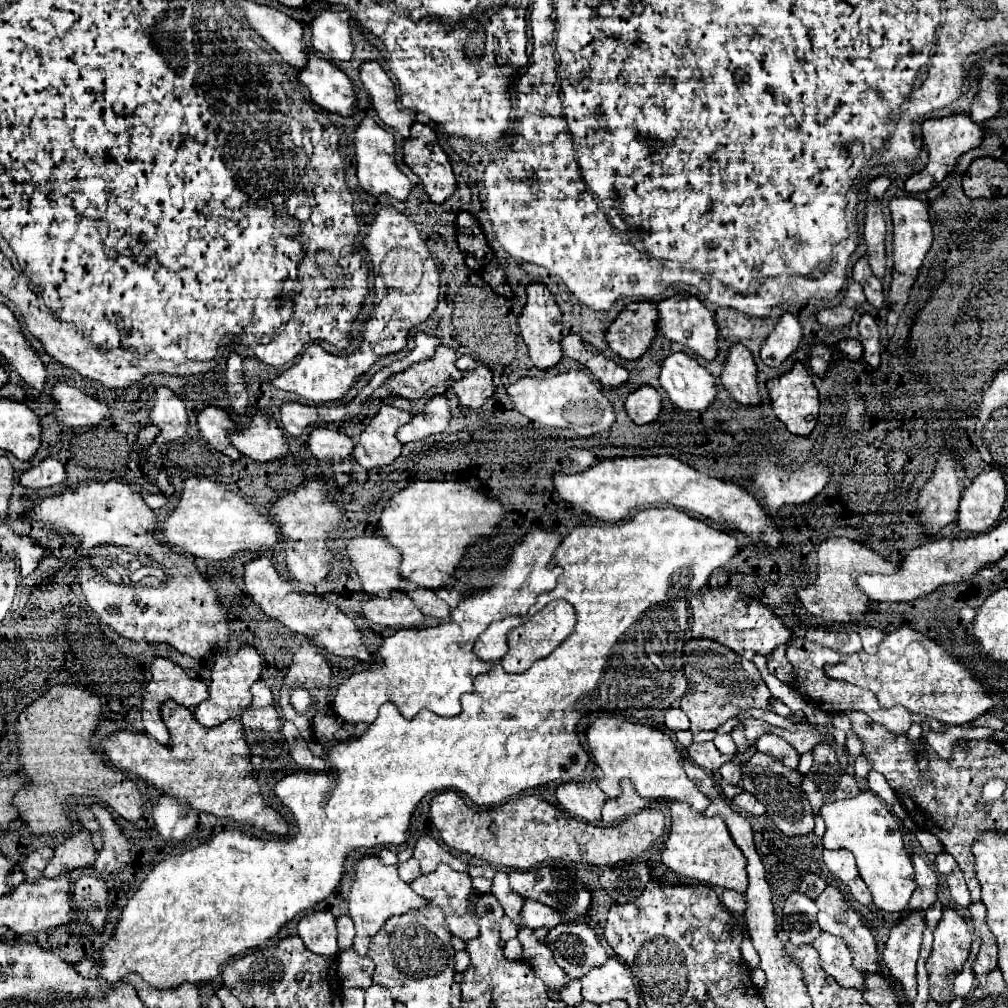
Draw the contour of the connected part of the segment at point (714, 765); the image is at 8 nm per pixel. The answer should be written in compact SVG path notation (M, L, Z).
M714 742L692 744L692 746L688 748L688 756L690 756L690 760L694 760L698 766L702 766L702 768L708 770L708 772L718 772L722 764L726 764L726 762L732 760L732 756L722 754L722 752L714 746Z

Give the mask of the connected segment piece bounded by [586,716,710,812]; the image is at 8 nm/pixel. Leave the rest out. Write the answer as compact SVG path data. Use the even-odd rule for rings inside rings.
M602 716L594 722L594 726L588 728L586 736L594 762L604 772L604 780L600 780L598 786L608 798L616 798L620 794L620 780L628 778L644 798L680 800L696 812L704 812L710 806L710 798L706 798L686 776L682 768L682 752L666 732L654 726L634 724L624 718Z

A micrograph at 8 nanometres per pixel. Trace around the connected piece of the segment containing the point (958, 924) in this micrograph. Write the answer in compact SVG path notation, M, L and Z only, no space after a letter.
M944 910L942 912L942 920L934 930L934 950L932 956L926 962L928 974L930 974L930 996L940 1004L946 1004L952 1000L952 982L954 982L954 972L962 968L962 964L968 960L970 954L970 946L974 940L974 932L970 922L966 922L956 910Z

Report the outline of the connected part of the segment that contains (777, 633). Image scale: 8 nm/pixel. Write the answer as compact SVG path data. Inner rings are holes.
M716 588L690 594L688 608L692 612L692 638L704 636L716 640L746 660L752 660L754 654L768 658L774 648L786 644L792 636L792 628L788 628L768 606L734 588Z

